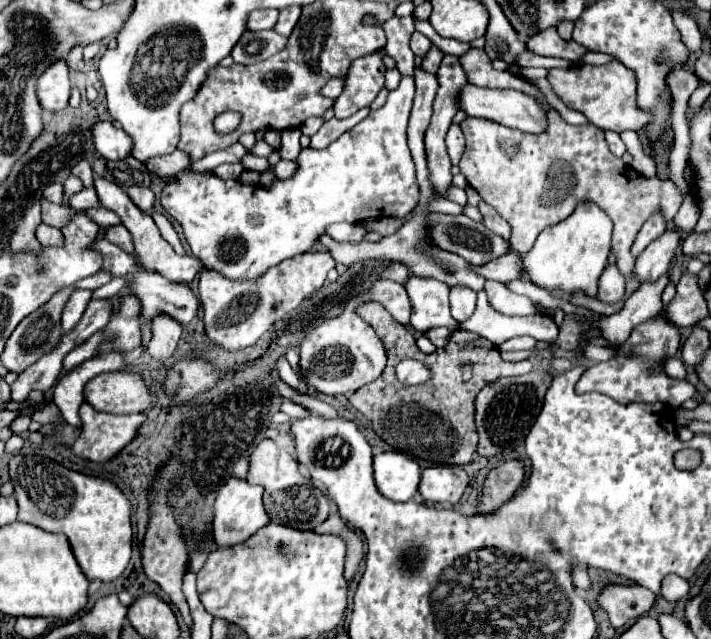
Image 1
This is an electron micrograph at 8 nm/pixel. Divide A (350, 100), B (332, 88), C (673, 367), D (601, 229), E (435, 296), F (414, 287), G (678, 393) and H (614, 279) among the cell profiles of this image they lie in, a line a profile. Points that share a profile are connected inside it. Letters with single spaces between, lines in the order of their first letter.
A
B
C
D
E F
G
H

